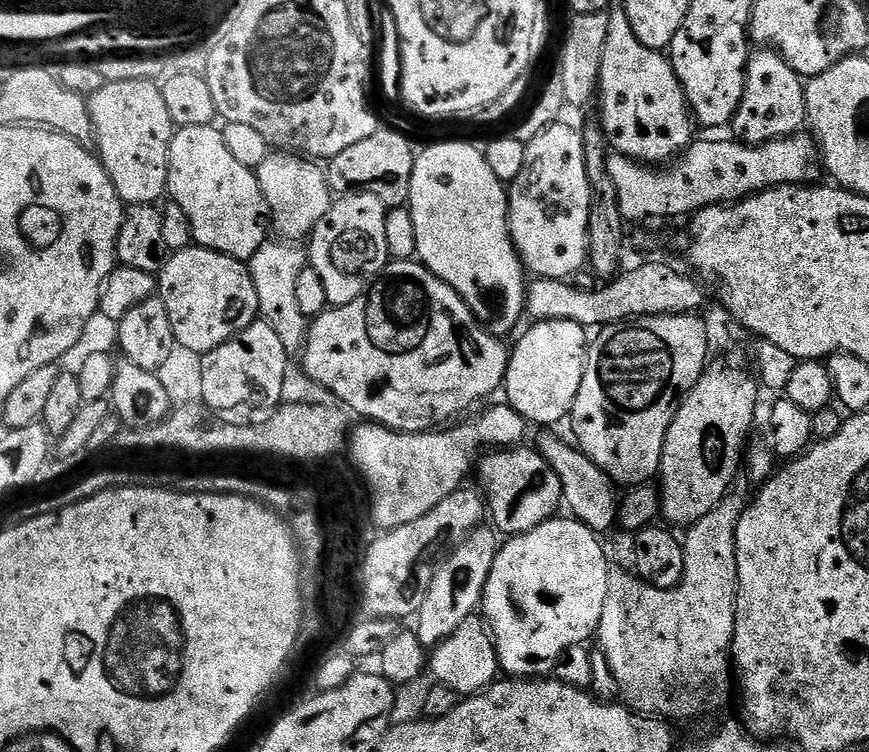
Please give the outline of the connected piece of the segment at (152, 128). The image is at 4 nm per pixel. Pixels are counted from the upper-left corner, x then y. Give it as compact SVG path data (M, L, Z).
M126 78L122 82L110 80L99 86L101 88L93 96L87 97L88 109L96 131L94 148L114 190L125 205L156 204L163 201L168 191L168 159L174 125L170 113L166 111L166 102L162 98L159 83L155 79Z

